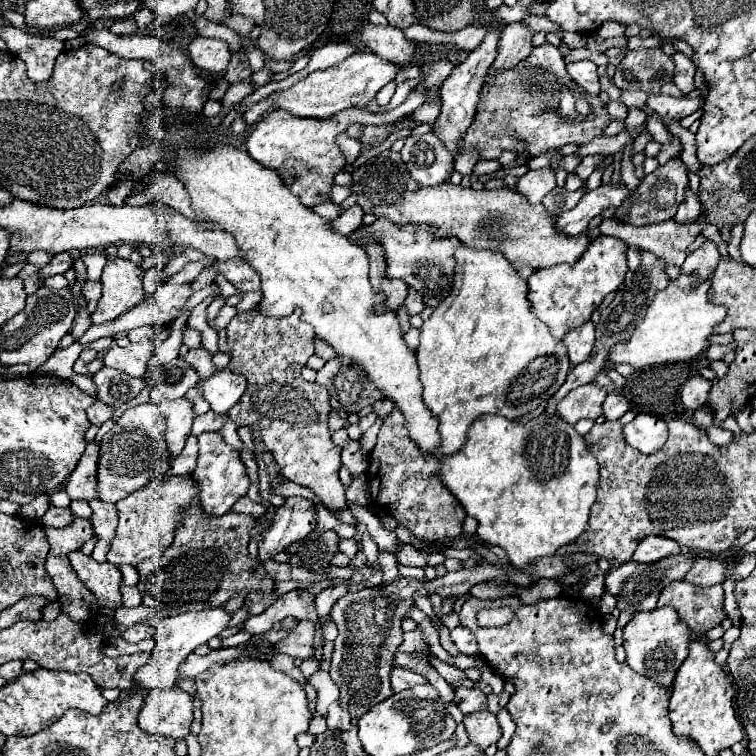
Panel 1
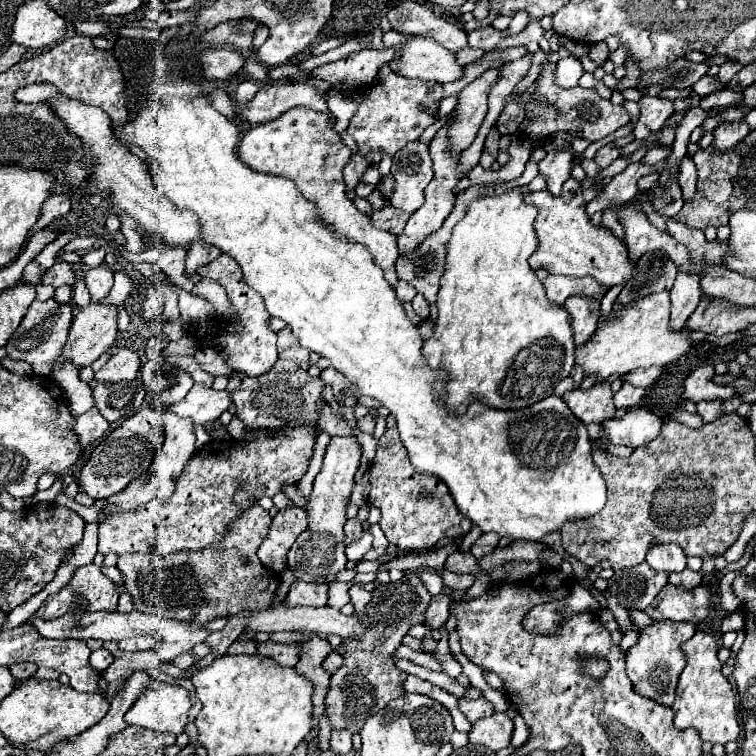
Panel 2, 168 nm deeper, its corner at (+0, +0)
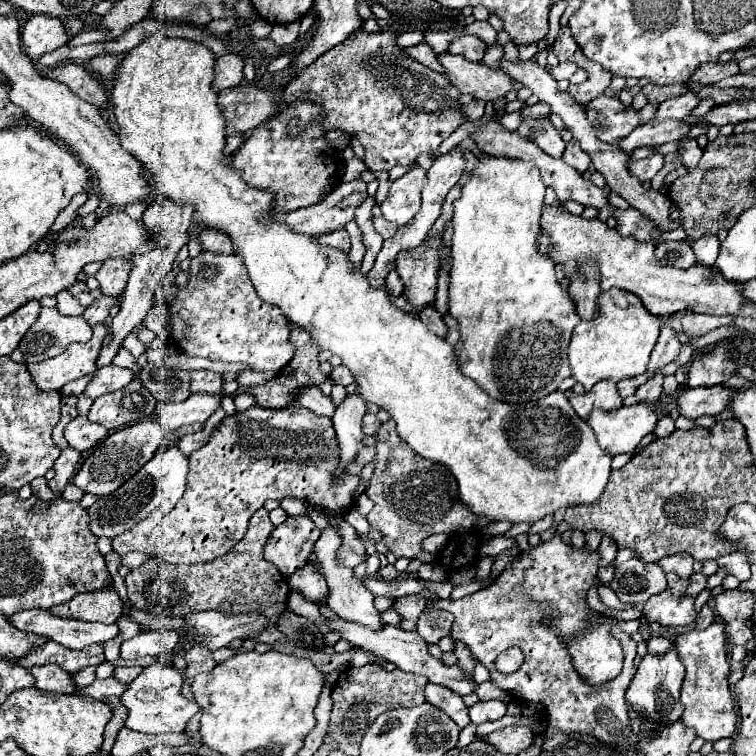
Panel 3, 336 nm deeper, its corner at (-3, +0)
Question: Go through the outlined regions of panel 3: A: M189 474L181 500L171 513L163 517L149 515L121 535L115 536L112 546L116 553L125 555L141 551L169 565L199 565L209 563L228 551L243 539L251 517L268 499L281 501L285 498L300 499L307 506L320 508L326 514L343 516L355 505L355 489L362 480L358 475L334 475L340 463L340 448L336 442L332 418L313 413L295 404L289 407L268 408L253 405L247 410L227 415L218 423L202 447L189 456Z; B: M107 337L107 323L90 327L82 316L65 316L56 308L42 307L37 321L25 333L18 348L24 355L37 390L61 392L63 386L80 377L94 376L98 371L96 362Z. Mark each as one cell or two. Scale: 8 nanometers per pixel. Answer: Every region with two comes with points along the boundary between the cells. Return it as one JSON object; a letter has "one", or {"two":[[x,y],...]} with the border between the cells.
{"A":"one","B":{"two":[[92,327],[88,340],[71,342],[55,356],[27,365]]}}

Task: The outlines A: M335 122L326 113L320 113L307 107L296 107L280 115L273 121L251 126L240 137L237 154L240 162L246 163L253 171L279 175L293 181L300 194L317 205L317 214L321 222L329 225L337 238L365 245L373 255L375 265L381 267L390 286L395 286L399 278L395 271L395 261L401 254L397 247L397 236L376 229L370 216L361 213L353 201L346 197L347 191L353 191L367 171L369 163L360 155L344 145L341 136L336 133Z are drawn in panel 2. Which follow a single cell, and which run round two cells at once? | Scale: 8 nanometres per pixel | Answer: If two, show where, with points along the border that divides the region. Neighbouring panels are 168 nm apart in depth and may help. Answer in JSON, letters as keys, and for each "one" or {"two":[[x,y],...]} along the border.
{"A":{"two":[[352,154],[342,169],[342,176],[347,190]]}}

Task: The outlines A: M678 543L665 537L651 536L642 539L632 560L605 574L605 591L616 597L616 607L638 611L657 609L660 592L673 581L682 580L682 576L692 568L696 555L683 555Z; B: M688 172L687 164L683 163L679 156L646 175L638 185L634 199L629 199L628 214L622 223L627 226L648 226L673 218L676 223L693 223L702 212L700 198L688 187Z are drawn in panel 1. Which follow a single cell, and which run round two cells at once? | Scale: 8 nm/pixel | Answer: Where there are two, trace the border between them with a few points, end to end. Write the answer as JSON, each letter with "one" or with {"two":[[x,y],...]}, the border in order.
{"A":{"two":[[679,555],[670,554],[649,563],[632,560]]},"B":{"two":[[687,186],[679,202],[673,217]]}}

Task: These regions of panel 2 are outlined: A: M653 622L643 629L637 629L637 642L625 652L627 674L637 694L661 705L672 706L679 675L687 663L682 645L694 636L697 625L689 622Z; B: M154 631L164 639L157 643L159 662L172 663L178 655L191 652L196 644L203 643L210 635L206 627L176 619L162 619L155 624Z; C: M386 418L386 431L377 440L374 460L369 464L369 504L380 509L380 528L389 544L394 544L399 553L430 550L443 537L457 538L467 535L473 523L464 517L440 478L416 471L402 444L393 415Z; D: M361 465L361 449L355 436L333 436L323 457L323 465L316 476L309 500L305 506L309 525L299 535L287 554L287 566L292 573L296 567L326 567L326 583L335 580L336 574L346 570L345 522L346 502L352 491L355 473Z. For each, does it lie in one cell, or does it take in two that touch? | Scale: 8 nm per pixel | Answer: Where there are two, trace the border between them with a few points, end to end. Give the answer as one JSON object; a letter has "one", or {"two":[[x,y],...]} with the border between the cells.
{"A":"one","B":"one","C":"one","D":"one"}

